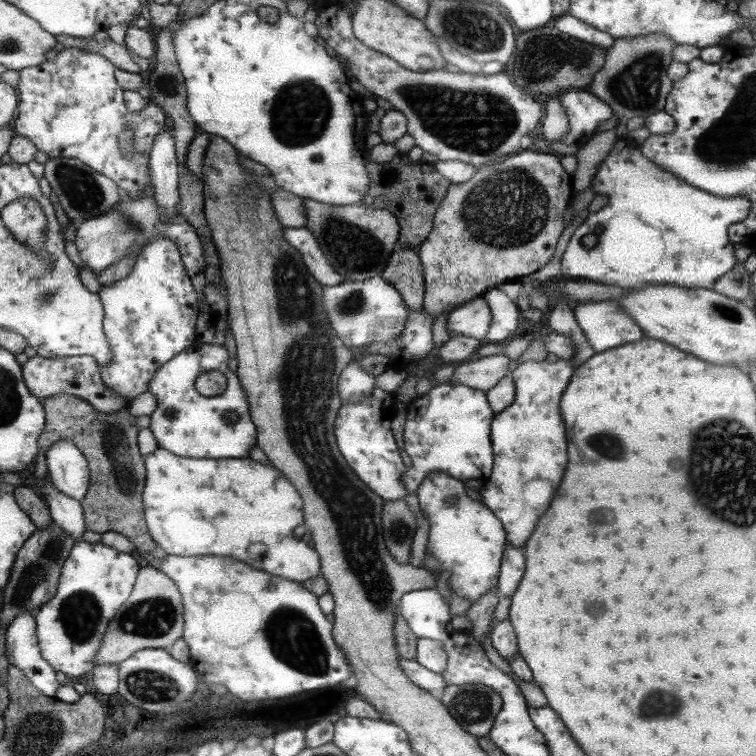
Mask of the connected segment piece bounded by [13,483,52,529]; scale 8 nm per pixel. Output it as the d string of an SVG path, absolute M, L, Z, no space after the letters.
M26 483L14 488L13 497L37 528L48 528L52 517L46 501L34 486Z

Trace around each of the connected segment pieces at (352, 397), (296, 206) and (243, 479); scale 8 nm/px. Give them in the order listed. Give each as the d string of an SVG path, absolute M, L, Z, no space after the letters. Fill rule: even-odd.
M356 360L349 363L340 376L340 398L342 403L362 403L372 394L376 376L364 370Z
M277 188L271 199L274 213L284 227L302 229L307 225L304 198L295 196L282 188Z
M158 447L152 454L145 457L145 469L145 521L148 523L149 533L153 535L154 542L157 542L158 546L166 551L166 554L173 555L175 558L206 556L206 554L212 554L212 556L228 556L228 558L234 558L234 560L240 560L240 562L250 562L250 566L258 566L258 570L264 570L264 572L268 572L268 574L274 574L274 576L280 576L286 578L286 580L298 583L303 583L304 581L308 581L321 575L321 560L318 560L318 551L314 550L314 548L310 548L305 541L300 542L300 540L296 540L296 538L292 536L292 530L304 522L304 514L302 514L302 498L292 482L290 482L290 480L288 480L278 469L274 468L274 466L269 464L263 465L249 456L238 459L179 457L168 452L168 450L164 448ZM252 544L262 546L262 548L256 550L256 556L254 556L254 550L250 550Z

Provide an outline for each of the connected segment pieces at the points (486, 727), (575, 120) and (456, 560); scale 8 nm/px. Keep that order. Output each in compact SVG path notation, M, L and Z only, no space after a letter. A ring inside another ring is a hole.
M478 684L446 686L441 696L441 702L449 709L450 714L457 719L457 722L477 738L490 734L496 715L502 708L502 697L494 689L483 689Z
M567 87L560 90L557 96L569 119L569 130L559 142L576 148L577 151L597 134L600 123L615 114L609 103L593 95L588 89Z
M447 473L441 474L440 477L435 474L426 476L415 494L418 495L419 507L426 514L430 524L428 543L426 545L427 555L432 555L438 561L442 571L450 570L451 575L447 580L449 588L459 598L464 598L471 604L476 603L490 589L498 590L502 558L505 554L508 537L505 524L501 519L489 507L484 506L484 502L470 499L466 495L465 483L452 478ZM451 495L456 498L455 502L448 501Z

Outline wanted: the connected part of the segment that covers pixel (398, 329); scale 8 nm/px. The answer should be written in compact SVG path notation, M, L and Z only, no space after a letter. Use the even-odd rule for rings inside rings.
M381 275L358 282L344 282L324 290L324 310L338 336L347 347L388 343L402 336L409 320L409 308L401 292Z

